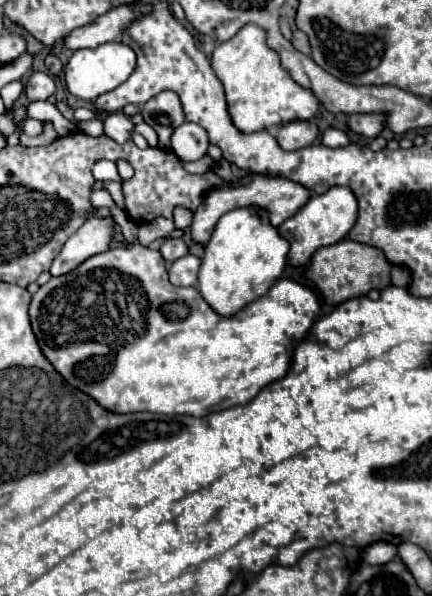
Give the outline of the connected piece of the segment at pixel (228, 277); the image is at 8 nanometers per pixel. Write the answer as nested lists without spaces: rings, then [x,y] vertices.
[[[245,207],[225,213],[205,245],[205,255],[199,267],[199,291],[203,299],[223,317],[237,315],[245,305],[263,297],[271,283],[281,277],[287,263],[287,251],[289,243],[273,225],[269,225],[265,211]]]

